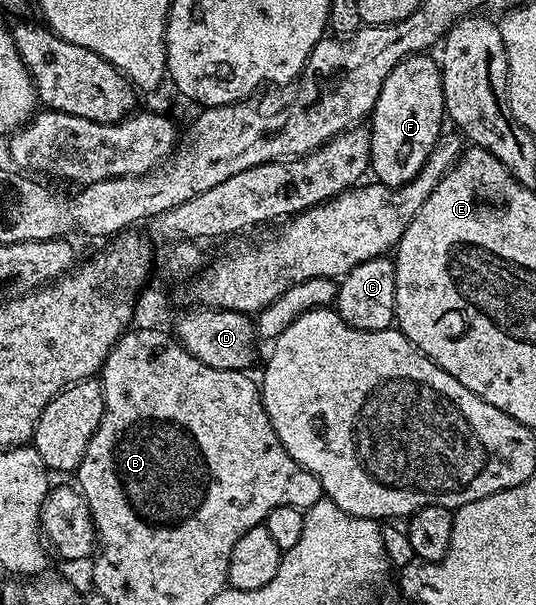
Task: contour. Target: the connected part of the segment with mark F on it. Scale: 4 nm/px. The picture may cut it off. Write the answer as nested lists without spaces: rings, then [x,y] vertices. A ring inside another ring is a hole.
[[[414,55],[399,62],[387,75],[379,99],[375,99],[372,121],[368,126],[372,176],[393,189],[415,179],[441,140],[441,124],[447,121],[440,64],[429,55]]]

